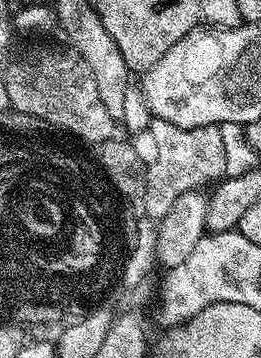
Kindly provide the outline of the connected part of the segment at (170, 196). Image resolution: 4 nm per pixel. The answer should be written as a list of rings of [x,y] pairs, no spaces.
[[[158,119],[150,123],[147,136],[153,139],[153,164],[151,160],[145,173],[145,205],[150,218],[165,216],[179,194],[204,189],[204,184],[212,185],[226,175],[225,140],[221,132],[216,124],[180,128]]]

